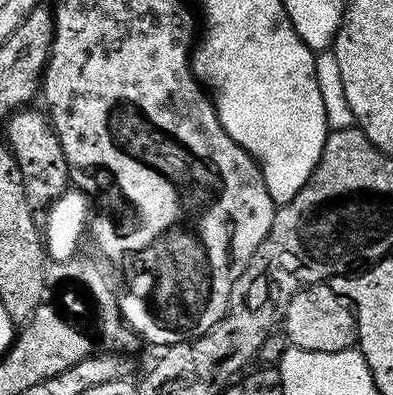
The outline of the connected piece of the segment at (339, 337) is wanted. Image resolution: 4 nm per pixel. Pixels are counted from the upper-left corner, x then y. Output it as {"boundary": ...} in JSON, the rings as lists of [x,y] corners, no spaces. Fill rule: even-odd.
{"boundary":[[[327,283],[309,285],[289,298],[281,313],[281,329],[292,346],[305,351],[345,351],[352,348],[357,341],[355,314],[350,304],[338,297]]]}

